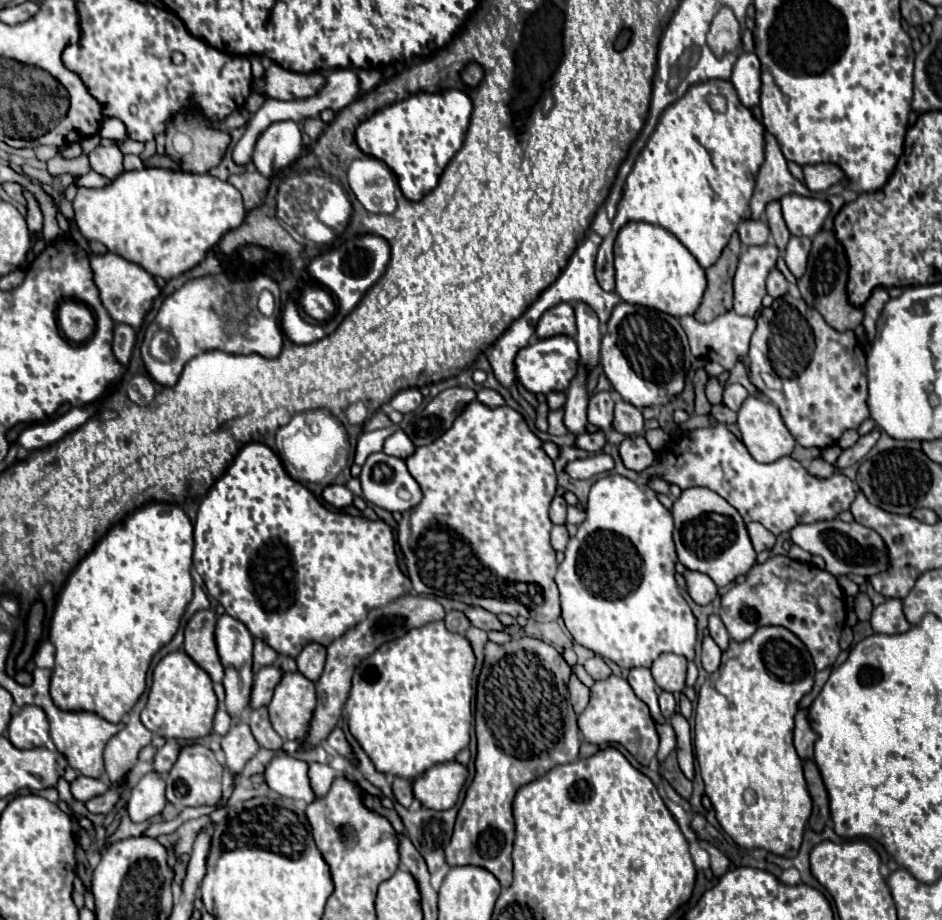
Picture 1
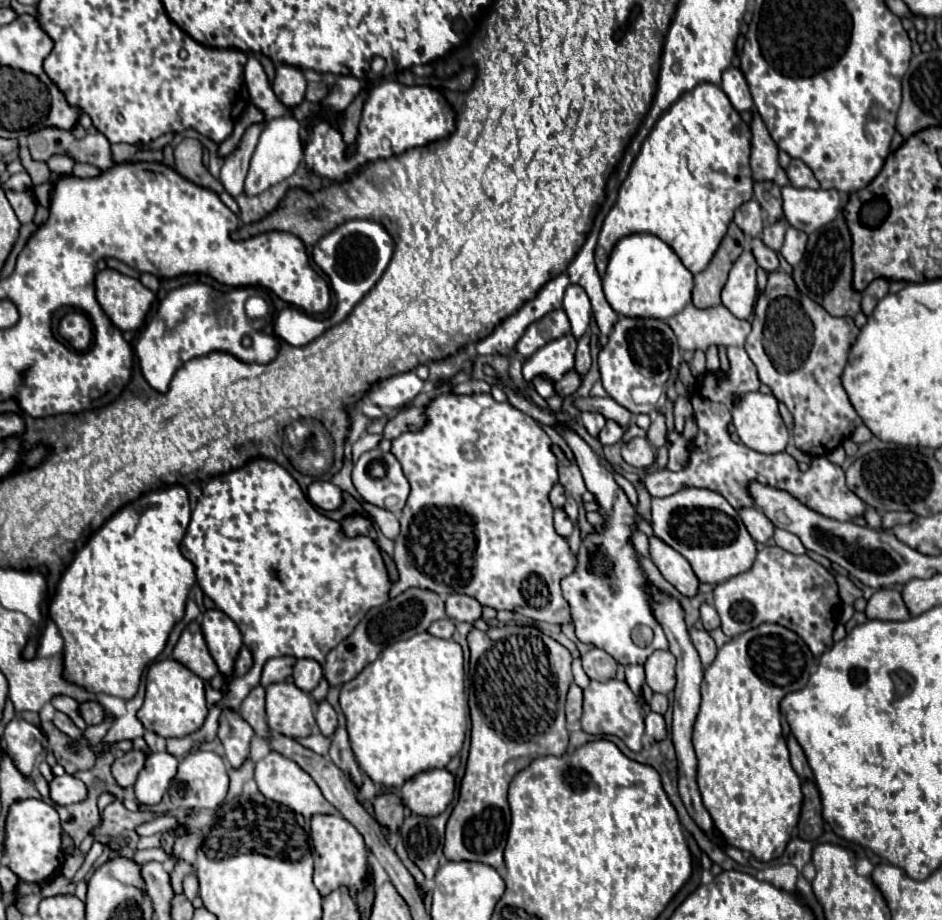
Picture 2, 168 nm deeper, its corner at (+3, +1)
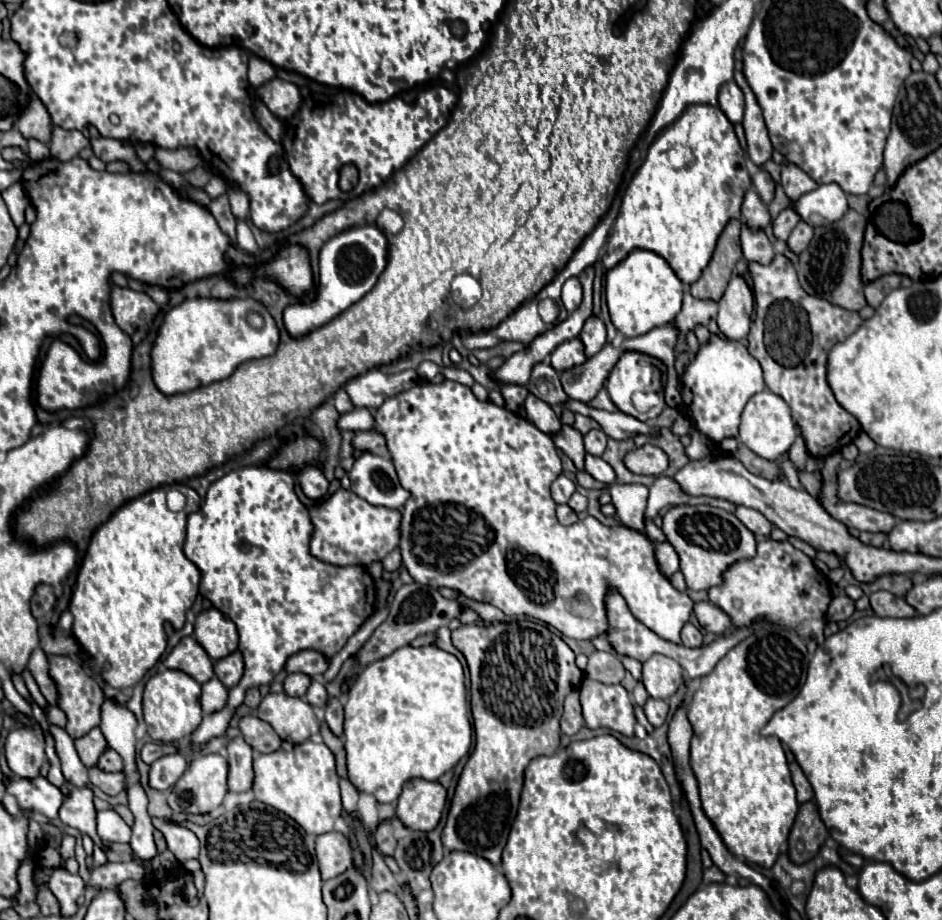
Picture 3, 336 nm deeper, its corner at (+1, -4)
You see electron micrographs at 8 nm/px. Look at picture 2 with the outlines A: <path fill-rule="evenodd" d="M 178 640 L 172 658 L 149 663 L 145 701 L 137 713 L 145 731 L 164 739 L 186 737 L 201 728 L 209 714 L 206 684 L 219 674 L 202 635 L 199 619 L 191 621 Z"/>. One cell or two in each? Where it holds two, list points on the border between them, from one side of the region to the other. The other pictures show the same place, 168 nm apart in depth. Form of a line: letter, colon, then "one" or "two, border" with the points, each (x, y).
A: two, border (172, 658), (174, 657), (184, 664), (206, 683)

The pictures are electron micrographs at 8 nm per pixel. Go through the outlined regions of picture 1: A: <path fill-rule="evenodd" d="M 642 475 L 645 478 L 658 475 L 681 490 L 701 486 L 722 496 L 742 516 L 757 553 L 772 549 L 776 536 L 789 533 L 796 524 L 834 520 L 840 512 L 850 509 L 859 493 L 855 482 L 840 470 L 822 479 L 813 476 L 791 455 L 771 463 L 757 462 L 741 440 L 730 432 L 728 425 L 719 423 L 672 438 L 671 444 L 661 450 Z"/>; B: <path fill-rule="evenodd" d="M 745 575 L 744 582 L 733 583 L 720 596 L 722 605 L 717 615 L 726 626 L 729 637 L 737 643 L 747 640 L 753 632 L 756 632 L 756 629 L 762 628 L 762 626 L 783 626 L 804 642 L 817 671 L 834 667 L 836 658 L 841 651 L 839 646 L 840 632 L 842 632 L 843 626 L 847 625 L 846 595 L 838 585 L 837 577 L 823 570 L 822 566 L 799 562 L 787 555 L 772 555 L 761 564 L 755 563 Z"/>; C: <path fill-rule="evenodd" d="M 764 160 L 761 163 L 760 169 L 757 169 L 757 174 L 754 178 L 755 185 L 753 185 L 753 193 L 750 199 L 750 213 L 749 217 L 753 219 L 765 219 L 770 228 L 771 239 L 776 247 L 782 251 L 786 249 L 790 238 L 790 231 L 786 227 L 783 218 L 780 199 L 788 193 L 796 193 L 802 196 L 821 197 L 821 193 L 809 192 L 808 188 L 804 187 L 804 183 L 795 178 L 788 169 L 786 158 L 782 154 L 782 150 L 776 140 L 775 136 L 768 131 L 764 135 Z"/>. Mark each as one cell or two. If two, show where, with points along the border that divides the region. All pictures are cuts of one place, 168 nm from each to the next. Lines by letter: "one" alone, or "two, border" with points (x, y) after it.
A: two, border (745, 523), (753, 520), (759, 521), (776, 535)
B: one
C: two, border (779, 199), (771, 199), (764, 206), (762, 217)

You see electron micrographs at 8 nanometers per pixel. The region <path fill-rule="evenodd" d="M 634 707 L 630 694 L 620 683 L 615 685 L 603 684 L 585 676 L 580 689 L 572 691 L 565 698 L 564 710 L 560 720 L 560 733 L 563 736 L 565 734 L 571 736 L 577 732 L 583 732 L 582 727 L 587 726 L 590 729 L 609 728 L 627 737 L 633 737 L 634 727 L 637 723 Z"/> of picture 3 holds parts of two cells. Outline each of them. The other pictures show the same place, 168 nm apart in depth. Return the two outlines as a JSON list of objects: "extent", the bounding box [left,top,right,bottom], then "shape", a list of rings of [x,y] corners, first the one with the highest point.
[{"extent":[578,676,635,737],"shape":[[[585,676],[578,691],[585,726],[601,730],[609,728],[627,737],[634,736],[635,705],[620,683],[603,684]]]},{"extent":[560,690,584,734],"shape":[[[574,690],[565,698],[564,710],[560,720],[560,733],[565,734],[577,734],[577,732],[583,732],[582,727],[584,725],[584,719],[579,701],[579,691]]]}]

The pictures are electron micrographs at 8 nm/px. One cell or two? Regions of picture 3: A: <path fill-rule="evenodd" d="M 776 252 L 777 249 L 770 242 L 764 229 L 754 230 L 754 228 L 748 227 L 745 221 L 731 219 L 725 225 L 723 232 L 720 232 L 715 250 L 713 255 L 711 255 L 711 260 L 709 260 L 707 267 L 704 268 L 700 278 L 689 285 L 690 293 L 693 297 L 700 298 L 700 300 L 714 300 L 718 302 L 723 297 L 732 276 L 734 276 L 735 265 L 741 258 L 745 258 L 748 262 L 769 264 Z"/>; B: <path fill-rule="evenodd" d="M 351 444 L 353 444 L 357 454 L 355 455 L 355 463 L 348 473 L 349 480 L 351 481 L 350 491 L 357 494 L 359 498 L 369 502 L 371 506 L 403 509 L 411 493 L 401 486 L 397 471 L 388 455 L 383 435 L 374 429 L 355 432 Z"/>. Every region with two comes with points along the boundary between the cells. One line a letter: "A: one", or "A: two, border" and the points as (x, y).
A: two, border (742, 221), (739, 243), (743, 257)
B: two, border (357, 453), (368, 451), (377, 455), (388, 456)

